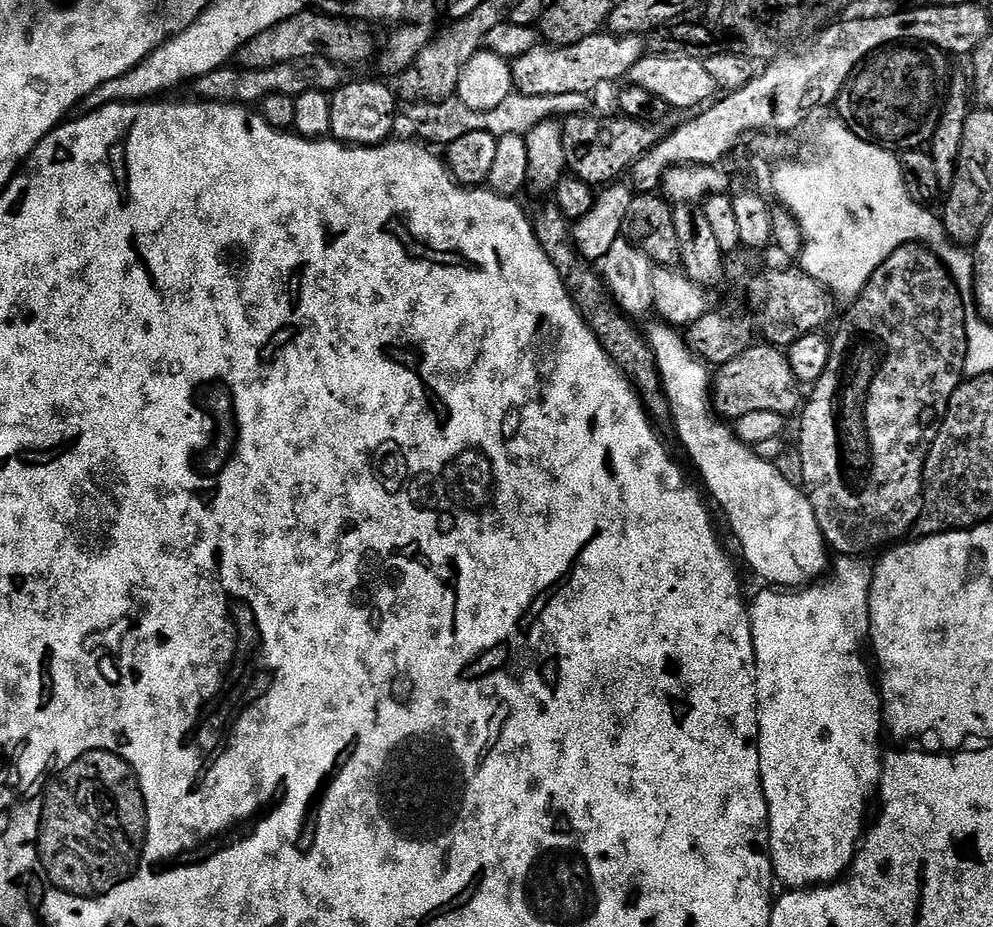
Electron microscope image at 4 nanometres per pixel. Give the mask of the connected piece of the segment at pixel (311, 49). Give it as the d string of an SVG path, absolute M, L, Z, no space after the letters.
M315 10L303 11L297 11L282 22L270 26L268 30L262 30L260 34L243 44L238 53L239 67L244 70L255 70L306 58L324 58L331 64L347 66L364 64L367 60L369 63L373 59L374 44L372 48L372 36L364 29L367 27L334 16L325 16Z

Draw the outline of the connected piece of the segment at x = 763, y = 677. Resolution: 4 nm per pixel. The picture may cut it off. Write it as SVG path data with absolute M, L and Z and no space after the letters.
M840 556L837 561L827 578L795 590L764 590L768 592L758 593L753 600L750 600L748 608L748 617L752 623L754 650L756 651L756 713L758 714L756 745L760 759L760 781L768 803L768 850L772 854L772 870L775 879L779 883L781 880L785 884L783 887L788 890L799 890L809 886L827 886L839 881L847 873L848 867L852 865L852 859L856 856L856 849L860 847L862 837L866 832L864 811L868 808L868 799L874 796L880 783L882 705L873 673L872 676L868 673L868 664L864 661L866 633L870 628L868 599L870 598L872 574L869 565L859 564L861 562L859 559Z

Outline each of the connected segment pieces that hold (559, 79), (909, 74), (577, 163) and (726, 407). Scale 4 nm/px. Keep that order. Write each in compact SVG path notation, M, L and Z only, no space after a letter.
M597 34L564 47L537 46L522 54L512 65L512 87L519 95L592 94L599 84L623 81L628 71L646 55L646 44L640 36Z
M901 42L895 46L880 49L867 56L855 68L852 76L844 84L840 98L834 108L838 110L839 119L858 138L880 148L889 150L920 150L931 145L934 130L938 130L942 111L942 93L946 88L946 77L949 75L949 57L939 48L921 46L915 42Z
M577 114L563 121L564 145L566 146L567 171L573 177L591 186L607 186L631 169L642 154L655 146L658 133L651 123L643 119L632 120L629 116L615 114L599 120L593 114Z
M767 342L753 343L738 358L719 365L712 376L712 407L717 417L728 422L742 418L742 414L754 414L761 410L791 417L791 412L795 413L801 407L800 392L802 386L794 378L794 370L790 370L787 355Z

